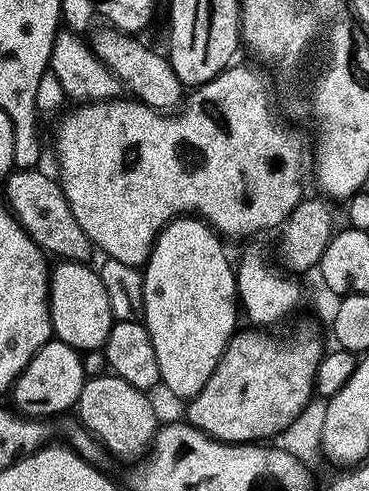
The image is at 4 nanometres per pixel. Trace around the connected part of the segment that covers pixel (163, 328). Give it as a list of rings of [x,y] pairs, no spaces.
[[[195,216],[176,217],[159,232],[158,238],[151,249],[151,255],[147,257],[147,263],[142,269],[144,284],[144,316],[142,323],[147,325],[149,338],[153,338],[153,348],[157,353],[157,364],[160,383],[166,387],[175,397],[181,398],[180,401],[186,402],[204,389],[205,383],[212,376],[213,370],[219,364],[223,352],[227,348],[228,342],[235,334],[238,325],[237,314],[239,315],[239,299],[237,292],[236,271],[233,264],[230,264],[227,254],[222,246],[222,239],[217,232],[211,228],[206,221],[200,220]]]

